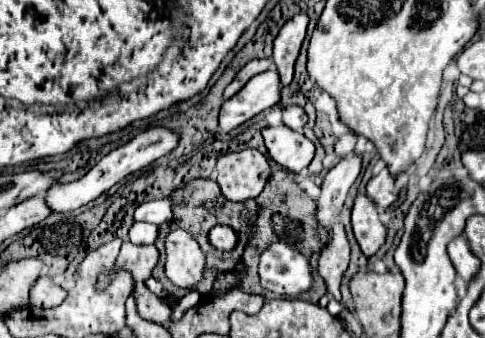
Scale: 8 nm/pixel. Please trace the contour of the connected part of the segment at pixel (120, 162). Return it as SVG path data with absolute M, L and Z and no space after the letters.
M150 127L150 129L144 129L134 139L130 139L126 145L122 145L122 147L110 151L106 157L102 157L102 161L98 165L94 165L82 179L78 179L74 183L58 183L58 185L50 187L50 191L46 191L48 207L52 209L52 213L76 211L76 209L92 203L96 197L100 197L102 193L106 193L118 181L122 181L128 175L132 175L132 173L148 167L158 157L168 155L172 149L178 147L178 143L180 143L178 131L172 131L172 129L166 129L166 127Z

